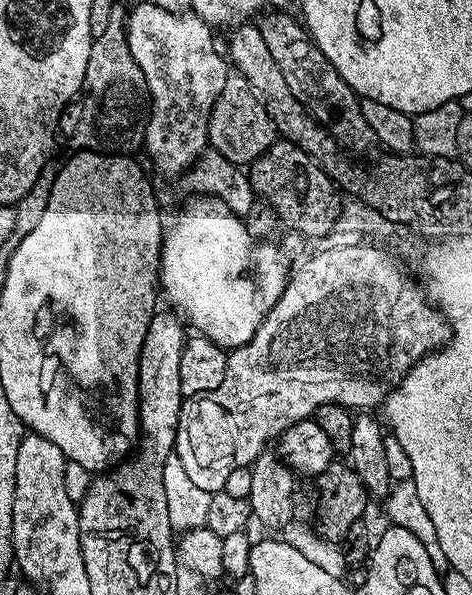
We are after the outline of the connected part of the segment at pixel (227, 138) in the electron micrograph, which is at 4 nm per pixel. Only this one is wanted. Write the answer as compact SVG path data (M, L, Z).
M229 74L222 94L214 102L214 110L208 123L208 142L210 148L237 166L248 166L259 158L270 145L278 139L278 133L270 114L258 102L250 82L238 74Z

